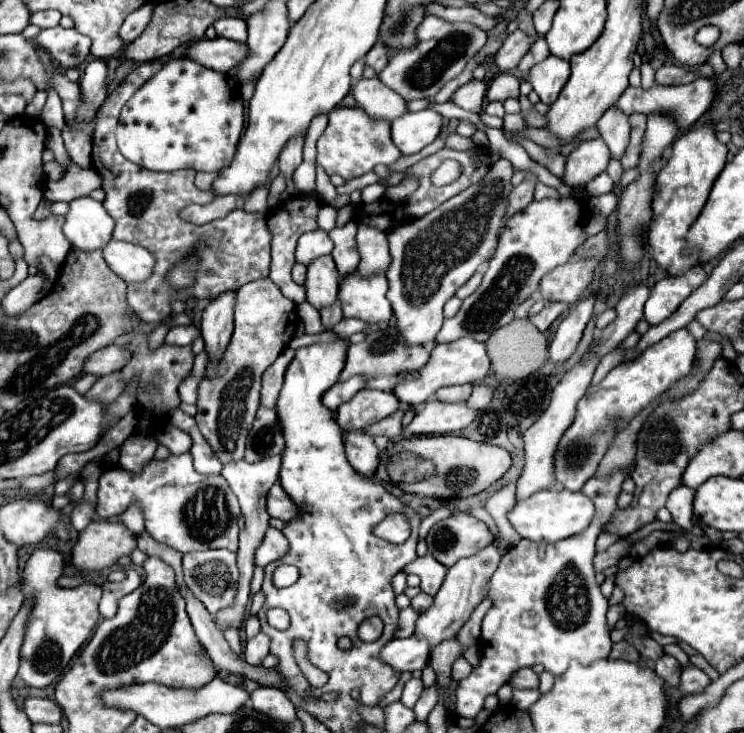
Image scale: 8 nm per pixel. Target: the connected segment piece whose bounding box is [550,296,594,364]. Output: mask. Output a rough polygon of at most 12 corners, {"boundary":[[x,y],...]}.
{"boundary":[[594,296],[578,302],[560,322],[550,362],[566,362],[592,318]]}

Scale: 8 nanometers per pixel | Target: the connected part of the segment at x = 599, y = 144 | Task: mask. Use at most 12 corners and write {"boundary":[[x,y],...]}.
{"boundary":[[602,138],[584,140],[566,158],[564,182],[588,184],[606,170]]}

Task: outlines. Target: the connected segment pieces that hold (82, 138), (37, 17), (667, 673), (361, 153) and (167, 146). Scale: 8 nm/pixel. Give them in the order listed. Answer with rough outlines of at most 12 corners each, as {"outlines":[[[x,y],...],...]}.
{"outlines":[[[66,126],[64,146],[71,160],[91,168],[90,136]],[[58,10],[34,12],[30,22],[40,28],[58,26]],[[662,654],[654,670],[668,686],[678,686],[682,668],[674,656]],[[334,108],[316,162],[344,180],[402,154],[388,122]],[[170,60],[120,112],[118,148],[154,172],[230,166],[240,86]]]}

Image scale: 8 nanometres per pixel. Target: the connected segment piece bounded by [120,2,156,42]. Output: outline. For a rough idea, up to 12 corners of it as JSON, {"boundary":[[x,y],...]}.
{"boundary":[[156,2],[126,16],[120,30],[126,42],[136,40],[150,24]]}

